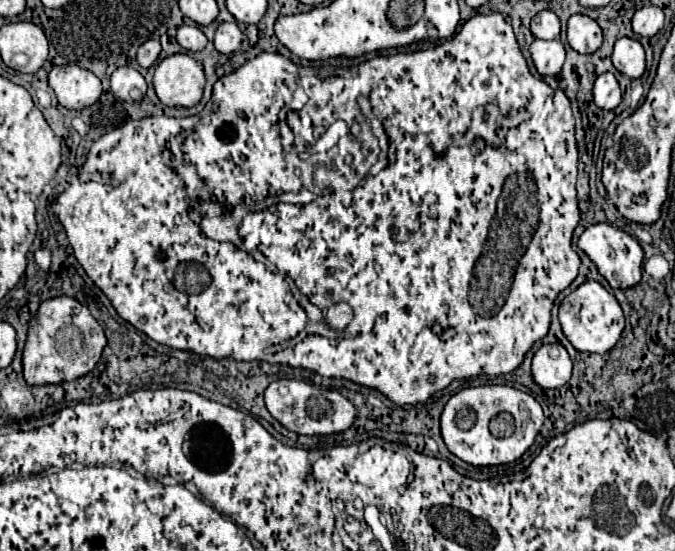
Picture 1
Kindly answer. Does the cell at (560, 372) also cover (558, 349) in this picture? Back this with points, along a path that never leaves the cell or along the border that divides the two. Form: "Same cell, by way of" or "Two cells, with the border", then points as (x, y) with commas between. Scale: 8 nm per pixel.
Same cell, by way of (562, 353)

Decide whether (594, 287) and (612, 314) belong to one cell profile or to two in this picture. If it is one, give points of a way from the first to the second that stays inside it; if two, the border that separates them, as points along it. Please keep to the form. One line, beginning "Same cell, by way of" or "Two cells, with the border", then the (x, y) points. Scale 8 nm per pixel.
Same cell, by way of (609, 309)

